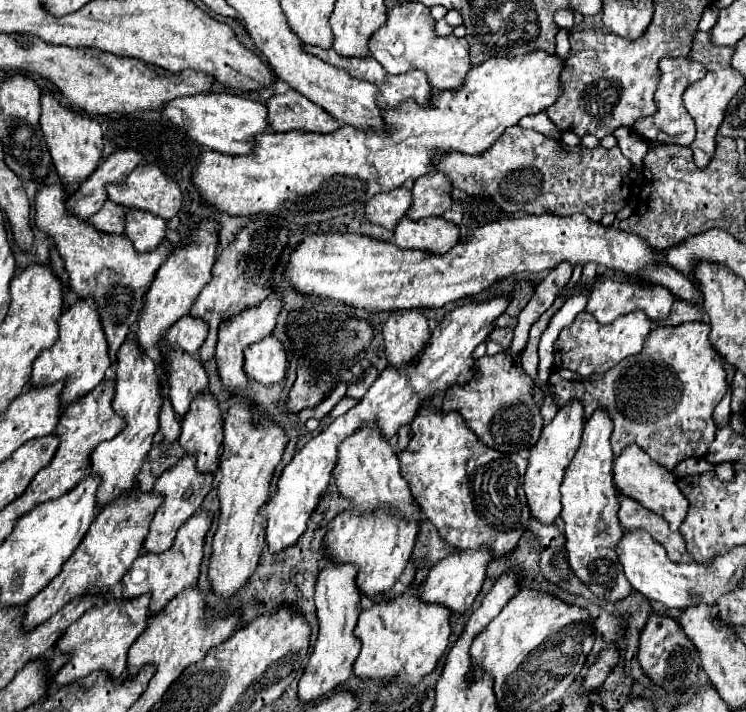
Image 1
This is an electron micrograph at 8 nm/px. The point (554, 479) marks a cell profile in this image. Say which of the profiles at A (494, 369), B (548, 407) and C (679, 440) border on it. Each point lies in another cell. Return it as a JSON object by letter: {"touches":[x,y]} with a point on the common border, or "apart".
{"A":{"touches":[539,436]},"B":{"touches":[552,418]},"C":{"touches":[580,403]}}

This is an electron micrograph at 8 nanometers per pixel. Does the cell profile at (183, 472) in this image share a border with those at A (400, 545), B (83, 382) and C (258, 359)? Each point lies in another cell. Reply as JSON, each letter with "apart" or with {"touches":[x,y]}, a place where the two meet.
{"A":"apart","B":"apart","C":"apart"}

